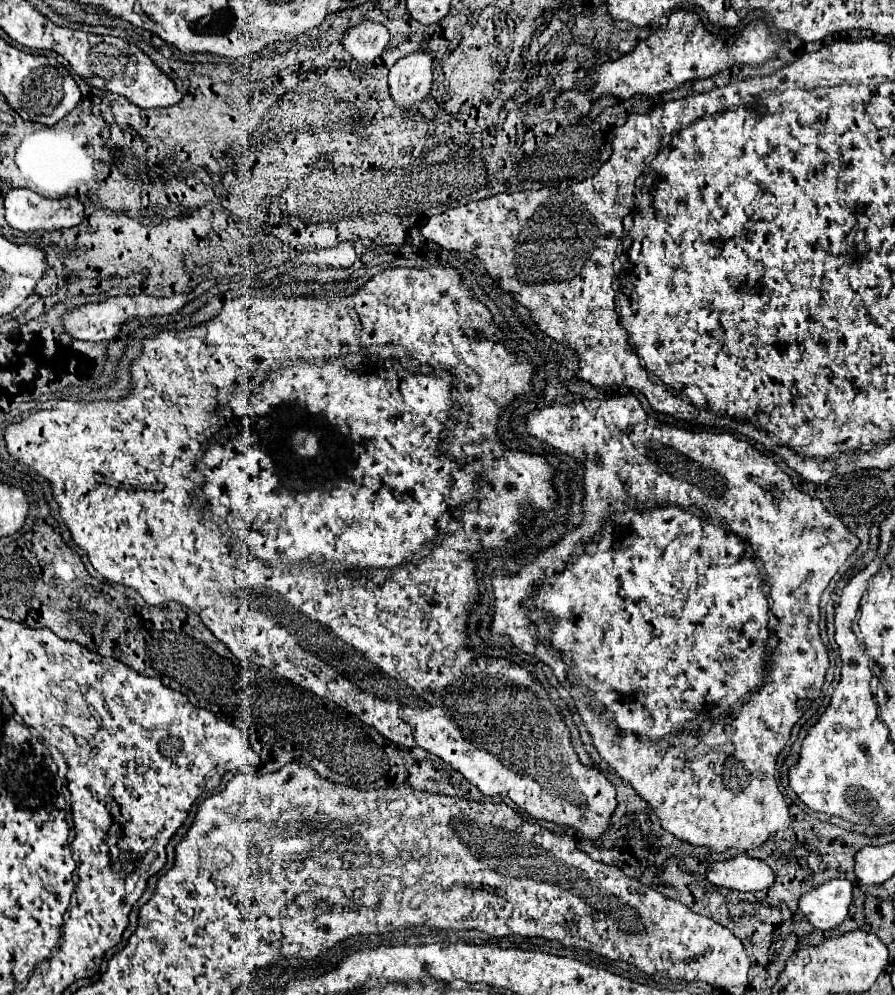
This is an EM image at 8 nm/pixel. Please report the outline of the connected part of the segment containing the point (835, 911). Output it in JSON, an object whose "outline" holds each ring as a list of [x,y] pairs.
{"outline":[[[828,880],[820,888],[800,898],[800,910],[806,914],[812,926],[820,930],[832,930],[848,916],[852,902],[850,880]]]}

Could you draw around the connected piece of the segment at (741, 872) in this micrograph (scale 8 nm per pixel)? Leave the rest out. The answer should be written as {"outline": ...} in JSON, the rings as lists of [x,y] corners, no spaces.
{"outline":[[[736,856],[732,860],[712,864],[708,868],[708,880],[714,886],[724,886],[738,892],[758,892],[774,884],[774,872],[762,860]]]}

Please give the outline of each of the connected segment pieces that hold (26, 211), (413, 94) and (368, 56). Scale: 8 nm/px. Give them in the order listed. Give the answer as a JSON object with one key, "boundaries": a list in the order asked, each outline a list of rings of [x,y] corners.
{"boundaries":[[[[12,188],[6,194],[4,200],[6,206],[6,220],[12,228],[20,232],[32,232],[32,230],[60,230],[60,228],[72,228],[84,220],[84,204],[76,196],[64,196],[64,198],[44,198],[36,194],[30,188]]],[[[412,52],[400,58],[388,74],[392,98],[402,106],[414,106],[424,100],[432,88],[432,58],[428,52]]],[[[362,22],[350,28],[344,36],[344,48],[358,62],[376,60],[388,44],[388,28],[378,22]]]]}

